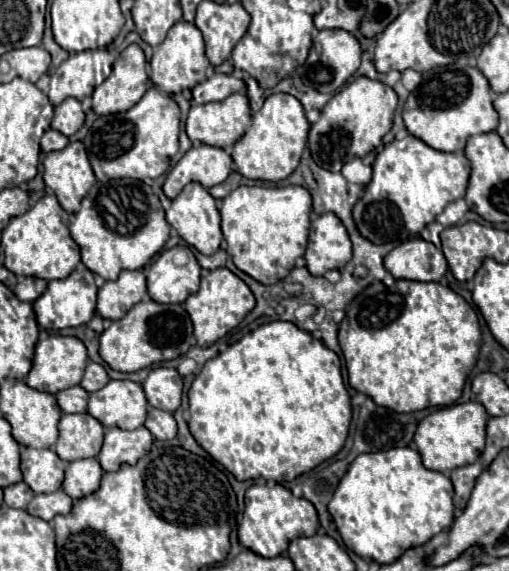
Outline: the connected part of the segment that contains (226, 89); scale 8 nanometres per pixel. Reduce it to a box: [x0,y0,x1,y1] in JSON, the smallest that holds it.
[193,74,245,104]

